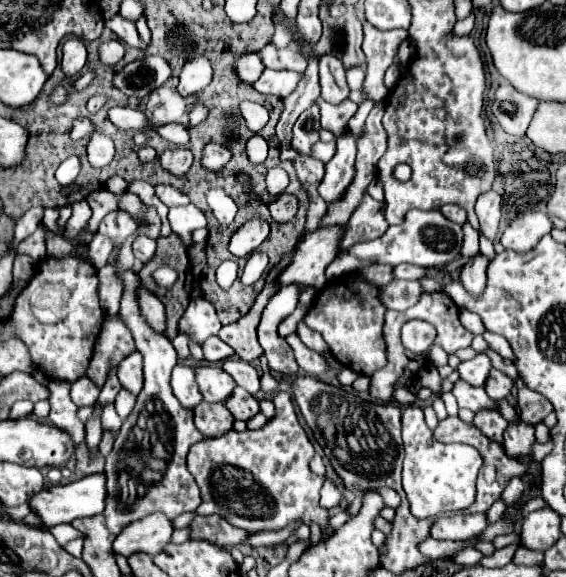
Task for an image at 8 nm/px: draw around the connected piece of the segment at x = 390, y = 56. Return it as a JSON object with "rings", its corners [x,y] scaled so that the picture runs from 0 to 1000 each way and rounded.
{"rings":[[[650,35],[640,38],[643,45],[643,76],[640,87],[647,94],[647,139],[643,139],[643,163],[654,170],[678,170],[678,125],[696,107],[707,73],[714,69],[714,52],[668,52]]]}

